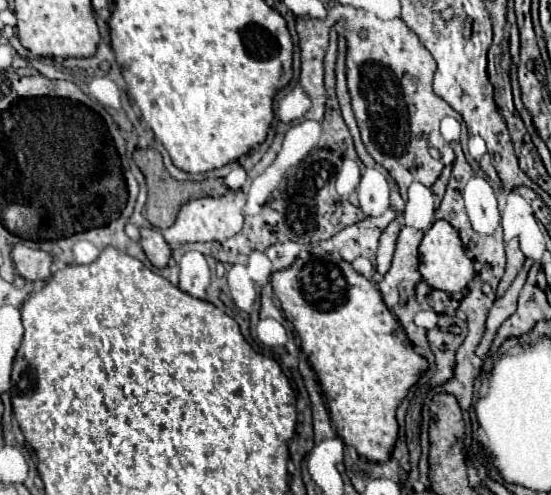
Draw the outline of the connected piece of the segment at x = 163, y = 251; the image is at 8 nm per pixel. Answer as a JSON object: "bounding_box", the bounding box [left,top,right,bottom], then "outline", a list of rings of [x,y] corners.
{"bounding_box":[140,228,170,268],"outline":[[[140,228],[140,246],[146,254],[146,258],[156,268],[164,268],[170,260],[170,246],[166,244],[164,236],[156,228]]]}

